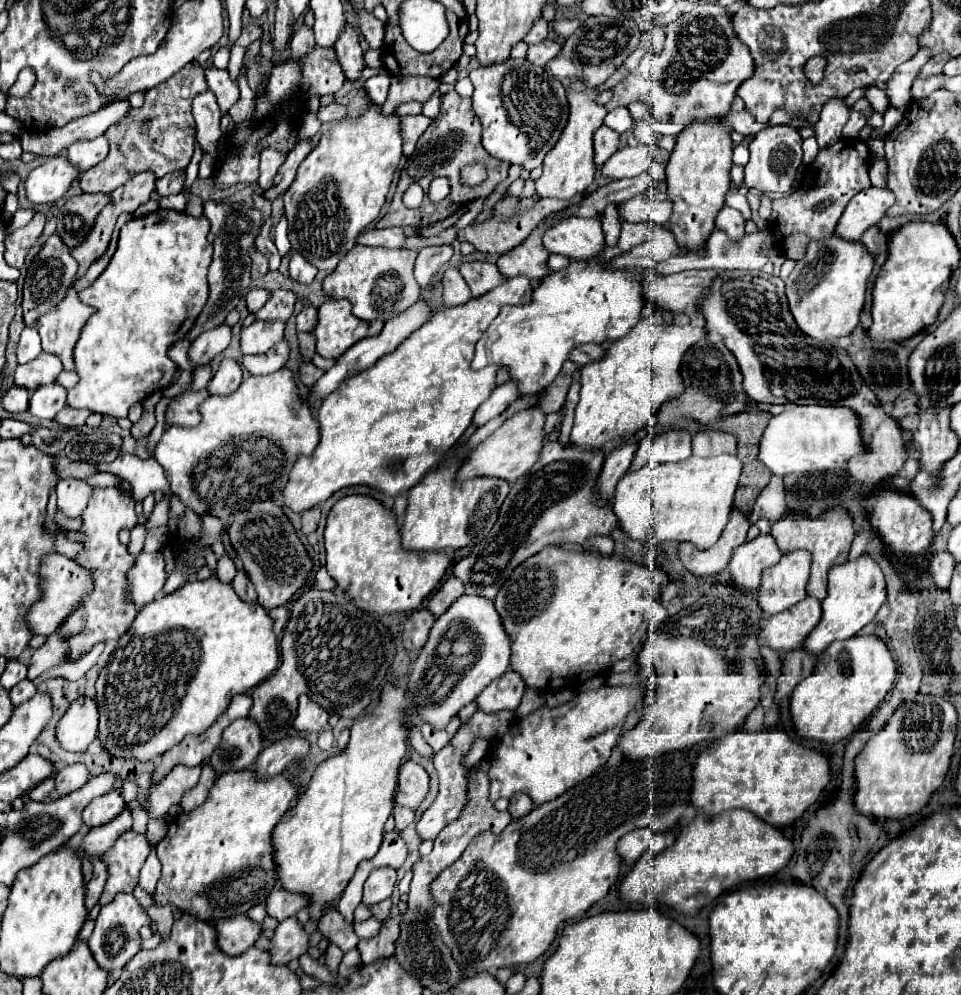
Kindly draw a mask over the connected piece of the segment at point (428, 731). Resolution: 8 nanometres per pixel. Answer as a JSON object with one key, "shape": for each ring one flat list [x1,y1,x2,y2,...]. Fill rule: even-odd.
{"shape":[[453,716,451,722,447,724,447,728,439,728,439,730,433,728,431,724,423,724,423,726,421,726,421,734,423,734,425,742,427,742,433,750,441,750,441,748,447,744,447,740,451,740,455,728,459,728,459,716]]}

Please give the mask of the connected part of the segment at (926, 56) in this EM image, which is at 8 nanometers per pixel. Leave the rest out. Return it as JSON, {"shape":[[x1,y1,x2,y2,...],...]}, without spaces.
{"shape":[[921,46,919,52,909,62,901,64,899,72,895,72,895,76,891,76,891,80,887,82,887,96,891,100,891,106,899,108,901,112,905,112,909,108,909,104,913,100,909,88,911,88,913,80,917,78,917,74,921,72,923,64,927,64,931,60,931,56,933,56,931,48]]}

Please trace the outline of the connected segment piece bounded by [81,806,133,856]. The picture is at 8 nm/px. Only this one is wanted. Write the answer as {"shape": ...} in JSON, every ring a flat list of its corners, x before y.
{"shape":[[125,806,125,810,117,818,113,818,111,822,101,824,97,828,91,828,91,832,85,836,81,848,87,856,103,854,119,840,119,836,129,832,131,826,133,826,133,816,131,816,129,806]]}

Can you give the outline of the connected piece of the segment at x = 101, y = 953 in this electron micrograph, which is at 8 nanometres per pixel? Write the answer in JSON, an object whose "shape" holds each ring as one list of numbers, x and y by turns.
{"shape":[[119,894,115,896,113,902,105,904,95,920,95,930,89,938,89,948,97,960,97,964,105,970,115,970,115,968,123,968,133,956,135,952,141,950,143,938,139,934,143,924,149,924,149,916,147,912,139,906,139,902,133,898,133,894]]}

